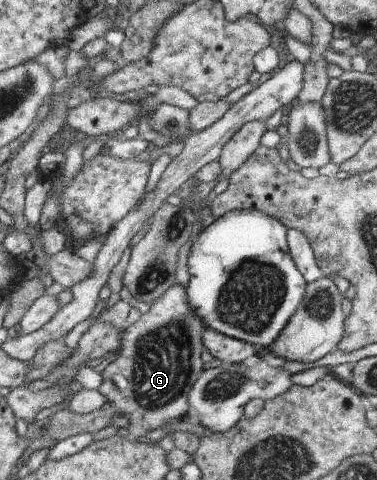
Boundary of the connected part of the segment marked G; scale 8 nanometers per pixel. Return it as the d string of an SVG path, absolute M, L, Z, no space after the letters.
M181 285L172 287L159 301L151 305L150 310L143 314L139 321L127 327L121 338L121 352L101 373L102 383L97 390L102 391L107 401L110 401L119 412L126 414L130 421L132 437L149 435L151 431L175 421L191 420L191 390L207 369L207 363L203 361L206 328L204 319L192 310L189 287Z

